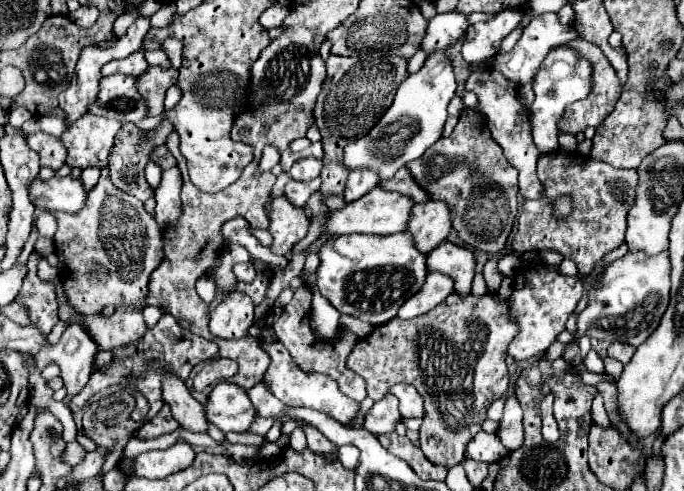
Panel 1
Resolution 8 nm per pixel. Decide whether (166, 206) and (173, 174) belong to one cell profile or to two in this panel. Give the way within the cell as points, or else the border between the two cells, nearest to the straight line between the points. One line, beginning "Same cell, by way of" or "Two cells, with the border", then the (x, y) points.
Same cell, by way of (168, 190)

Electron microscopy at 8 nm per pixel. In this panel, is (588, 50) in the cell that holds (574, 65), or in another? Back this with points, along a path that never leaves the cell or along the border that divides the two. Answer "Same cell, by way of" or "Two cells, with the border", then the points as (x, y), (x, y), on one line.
Two cells, with the border (560, 132), (558, 122), (565, 114), (567, 107), (575, 101), (586, 99), (593, 88), (593, 65), (570, 45)

